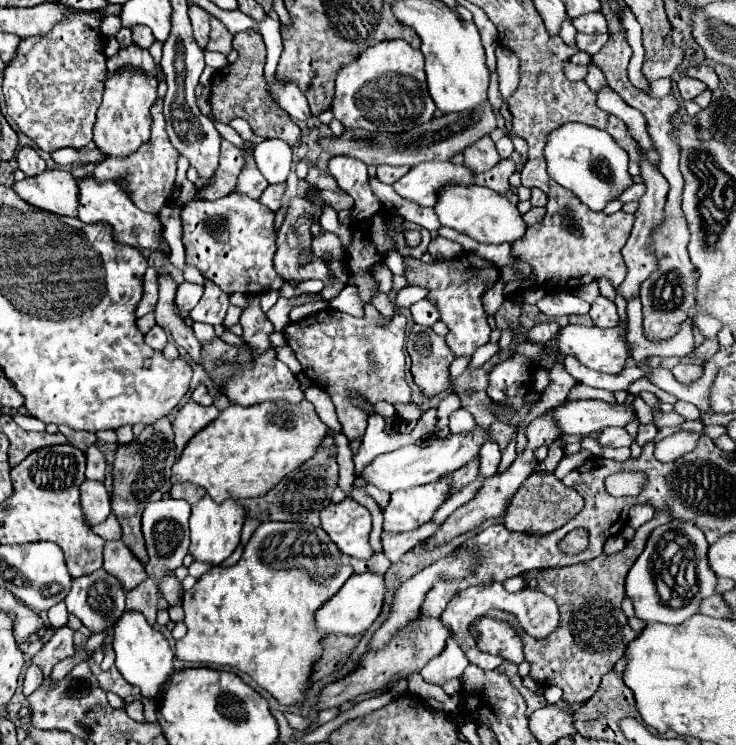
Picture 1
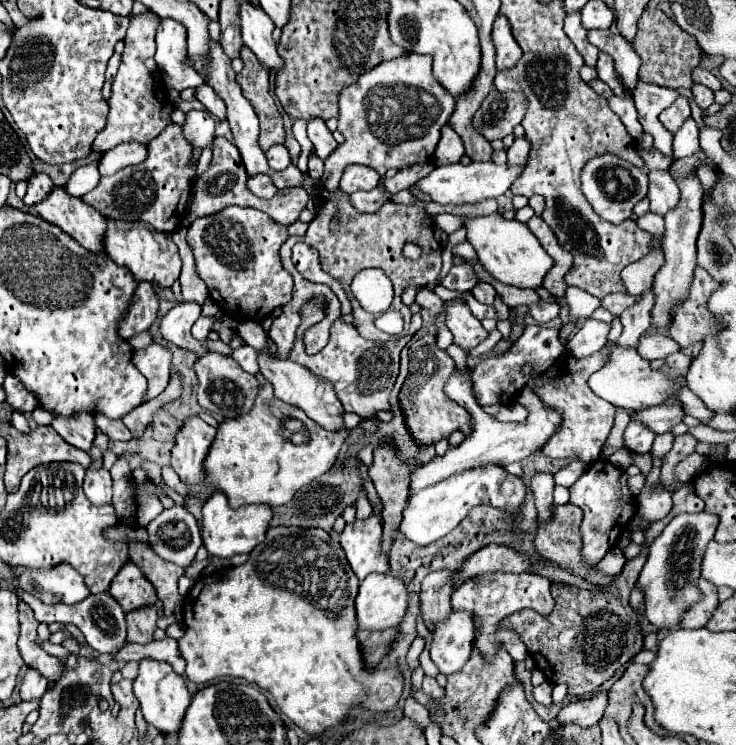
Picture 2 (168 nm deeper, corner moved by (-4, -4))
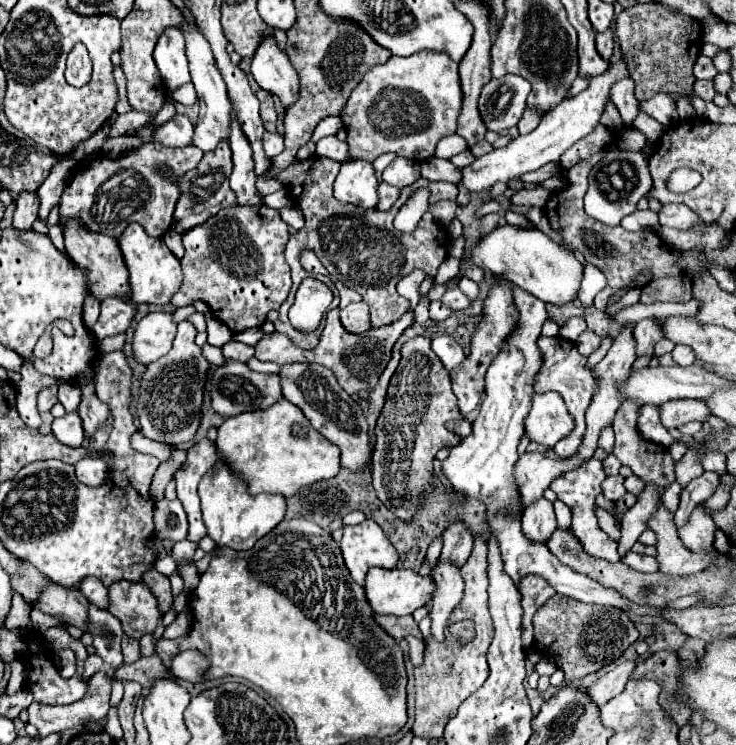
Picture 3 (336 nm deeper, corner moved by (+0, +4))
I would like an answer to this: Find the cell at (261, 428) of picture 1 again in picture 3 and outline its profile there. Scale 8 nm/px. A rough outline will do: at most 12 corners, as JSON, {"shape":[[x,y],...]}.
{"shape":[[285,398],[215,444],[251,496],[339,472],[339,448]]}

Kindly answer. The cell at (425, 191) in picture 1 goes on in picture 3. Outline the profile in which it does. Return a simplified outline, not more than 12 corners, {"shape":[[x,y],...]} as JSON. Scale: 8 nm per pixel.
{"shape":[[623,60],[547,112],[533,132],[461,168],[483,192],[557,162],[597,126]]}

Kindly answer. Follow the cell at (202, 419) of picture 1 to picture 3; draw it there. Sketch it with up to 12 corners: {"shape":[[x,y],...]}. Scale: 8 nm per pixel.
{"shape":[[215,442],[187,450],[175,472],[177,498],[189,518],[191,542],[207,534],[197,484],[217,464]]}

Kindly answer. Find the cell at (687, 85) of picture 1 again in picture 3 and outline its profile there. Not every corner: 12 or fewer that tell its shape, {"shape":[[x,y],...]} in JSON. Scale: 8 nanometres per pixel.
{"shape":[[695,80],[693,92],[703,100],[713,100],[713,82]]}

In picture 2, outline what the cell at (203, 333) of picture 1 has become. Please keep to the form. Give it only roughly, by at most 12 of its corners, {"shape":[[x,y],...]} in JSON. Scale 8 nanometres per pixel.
{"shape":[[251,346],[233,350],[231,358],[249,374],[259,374]]}

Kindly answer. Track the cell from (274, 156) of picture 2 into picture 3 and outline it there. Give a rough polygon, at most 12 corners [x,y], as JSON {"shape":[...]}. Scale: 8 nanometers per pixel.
{"shape":[[263,134],[263,148],[269,158],[283,152],[281,134]]}

